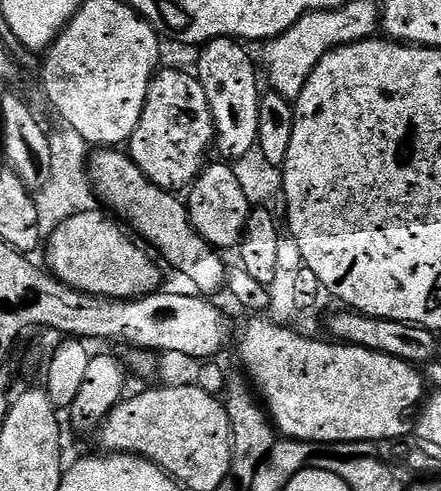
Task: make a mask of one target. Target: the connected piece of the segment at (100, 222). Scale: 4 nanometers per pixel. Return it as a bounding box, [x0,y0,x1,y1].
[46,208,161,301]

